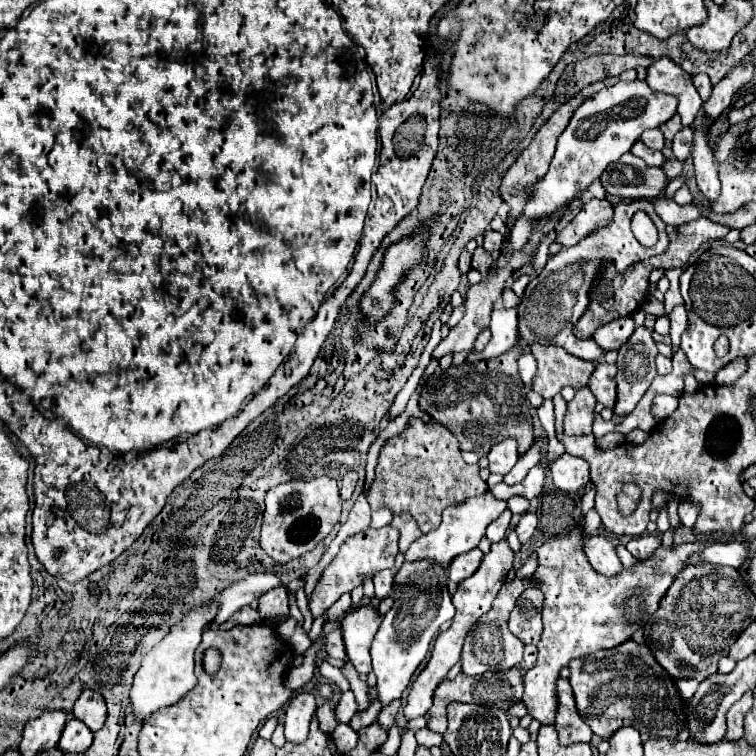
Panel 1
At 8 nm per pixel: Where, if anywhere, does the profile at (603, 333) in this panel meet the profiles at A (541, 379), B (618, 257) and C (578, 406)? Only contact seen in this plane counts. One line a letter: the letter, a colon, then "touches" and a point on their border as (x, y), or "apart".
A: apart
B: touches (597, 345)
C: apart

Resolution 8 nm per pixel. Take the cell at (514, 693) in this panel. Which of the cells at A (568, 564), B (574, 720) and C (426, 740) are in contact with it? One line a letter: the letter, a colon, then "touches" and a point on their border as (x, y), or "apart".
A: touches (522, 685)
B: apart
C: touches (434, 731)

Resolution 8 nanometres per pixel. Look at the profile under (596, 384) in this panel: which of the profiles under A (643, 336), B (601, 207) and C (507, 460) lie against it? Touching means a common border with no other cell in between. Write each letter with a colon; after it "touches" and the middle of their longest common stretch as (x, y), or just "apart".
A: touches (616, 385)
B: apart
C: apart

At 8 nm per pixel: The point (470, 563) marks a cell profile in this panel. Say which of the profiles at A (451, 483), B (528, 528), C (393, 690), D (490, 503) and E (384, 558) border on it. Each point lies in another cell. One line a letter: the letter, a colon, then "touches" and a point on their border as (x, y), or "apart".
A: apart
B: apart
C: touches (447, 577)
D: touches (459, 554)
E: apart

